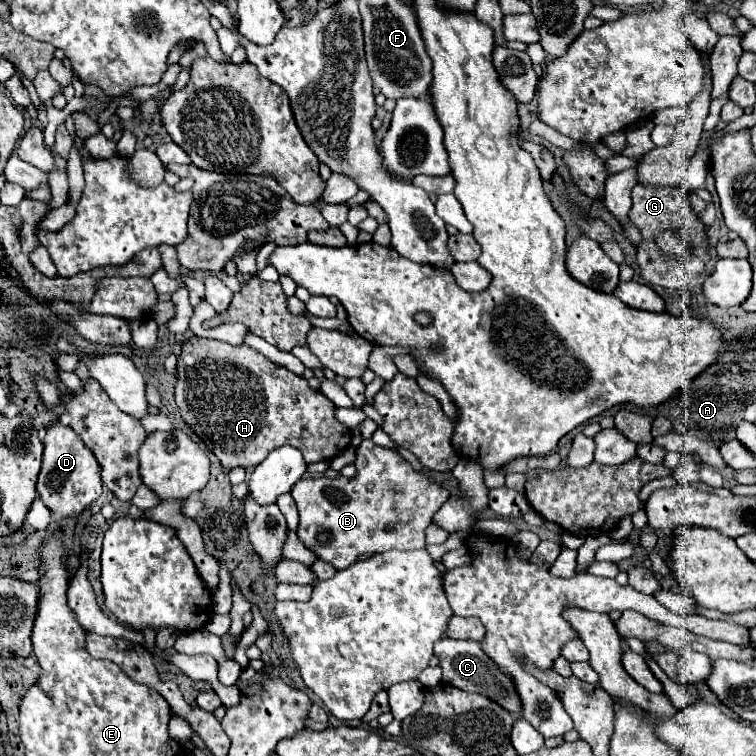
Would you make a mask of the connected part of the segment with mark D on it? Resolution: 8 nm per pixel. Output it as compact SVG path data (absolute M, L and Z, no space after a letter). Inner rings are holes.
M60 420L52 422L44 436L44 458L42 470L38 474L38 492L48 510L60 518L80 514L102 494L100 464L96 456L92 454L90 448L82 444L78 434L74 434L70 426L60 424Z

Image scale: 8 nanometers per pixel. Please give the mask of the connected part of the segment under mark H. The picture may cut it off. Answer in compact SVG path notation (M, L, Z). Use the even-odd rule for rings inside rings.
M190 338L182 344L182 354L178 358L178 380L174 390L180 416L216 454L224 468L256 466L282 444L298 448L304 454L306 462L312 464L318 460L334 458L352 440L350 428L342 426L334 418L334 404L320 390L312 390L306 378L270 362L264 354L250 348L248 344L232 346L228 342L212 338Z

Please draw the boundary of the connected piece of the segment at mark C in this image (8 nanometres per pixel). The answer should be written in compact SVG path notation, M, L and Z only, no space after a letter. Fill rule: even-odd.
M442 638L440 642L434 644L434 654L440 660L440 666L444 670L442 682L456 686L460 690L466 692L478 692L484 694L486 698L494 700L496 704L500 704L504 710L508 710L510 714L518 714L522 712L522 700L518 696L518 690L514 686L514 680L502 672L496 662L490 660L490 656L486 652L482 652L478 642L470 642L470 640L452 640L452 638Z

